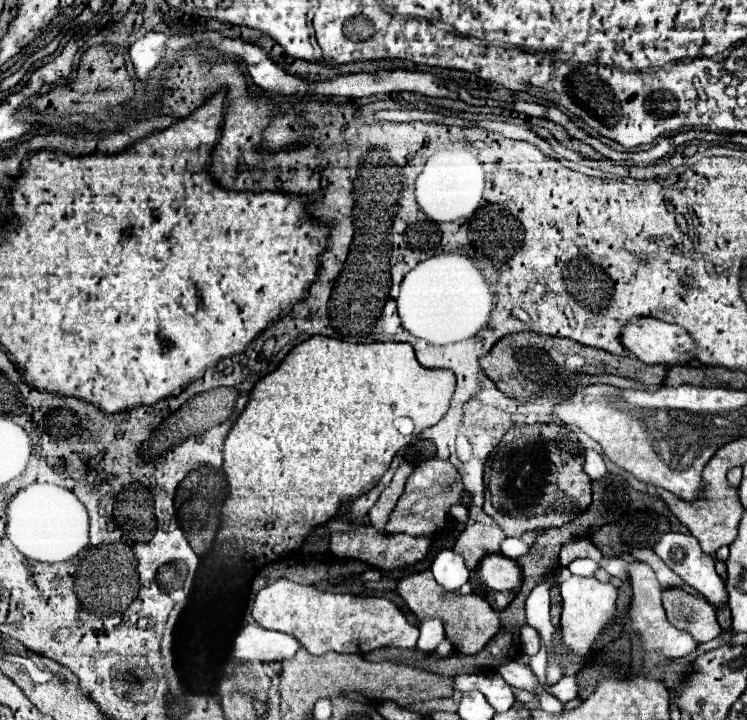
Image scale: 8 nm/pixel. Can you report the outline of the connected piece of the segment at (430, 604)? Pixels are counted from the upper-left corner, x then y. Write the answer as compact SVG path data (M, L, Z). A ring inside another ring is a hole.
M430 570L420 572L420 574L412 574L404 580L400 580L398 584L398 594L406 600L408 608L418 616L418 618L430 618L436 616L440 620L444 620L446 624L446 638L452 642L452 646L460 652L460 654L478 654L484 644L488 644L500 630L500 618L498 612L492 610L492 606L474 594L468 596L456 596L456 594L448 594L444 592Z

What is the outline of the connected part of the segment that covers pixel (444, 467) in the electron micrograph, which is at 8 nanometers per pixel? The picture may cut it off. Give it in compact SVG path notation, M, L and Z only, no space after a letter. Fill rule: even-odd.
M430 458L416 466L412 476L406 482L404 494L400 496L392 518L388 520L386 532L388 534L412 534L412 536L428 536L434 538L440 528L444 528L446 518L450 514L450 508L460 502L464 492L462 478L454 466L450 466L446 460Z

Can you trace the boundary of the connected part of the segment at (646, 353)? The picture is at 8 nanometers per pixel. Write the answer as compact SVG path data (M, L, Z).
M650 316L628 322L628 326L624 326L622 332L622 344L644 364L690 364L696 356L696 340L682 326L668 324Z

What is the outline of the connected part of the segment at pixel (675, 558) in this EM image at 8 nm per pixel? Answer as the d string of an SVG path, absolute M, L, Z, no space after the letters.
M668 532L660 538L660 542L656 544L654 552L678 574L686 580L686 584L690 584L694 590L698 590L700 594L704 594L708 598L708 602L712 606L722 606L728 598L726 594L726 588L724 588L724 582L722 578L716 574L716 568L714 568L714 558L704 554L700 544L696 542L696 538L692 534L680 534L680 532Z

